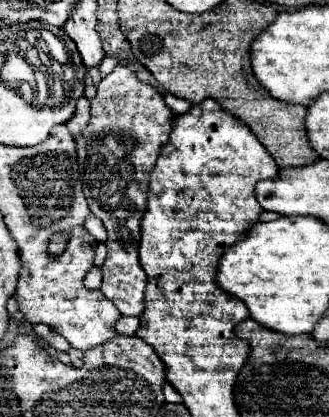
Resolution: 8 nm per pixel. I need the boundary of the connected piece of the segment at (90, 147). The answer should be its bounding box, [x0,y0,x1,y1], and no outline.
[77,66,173,316]

